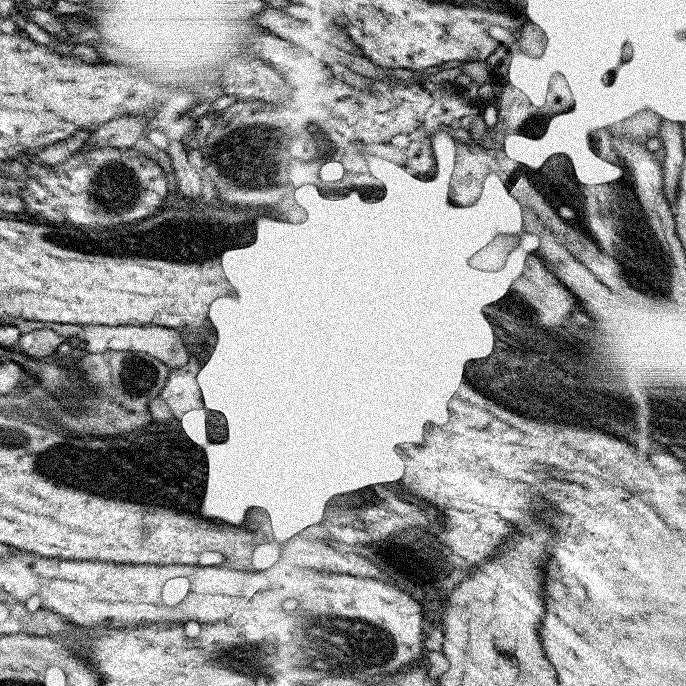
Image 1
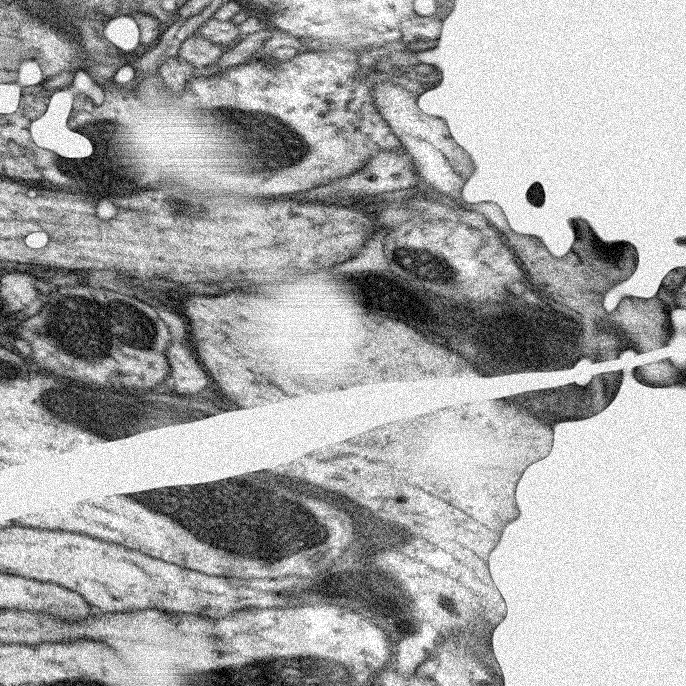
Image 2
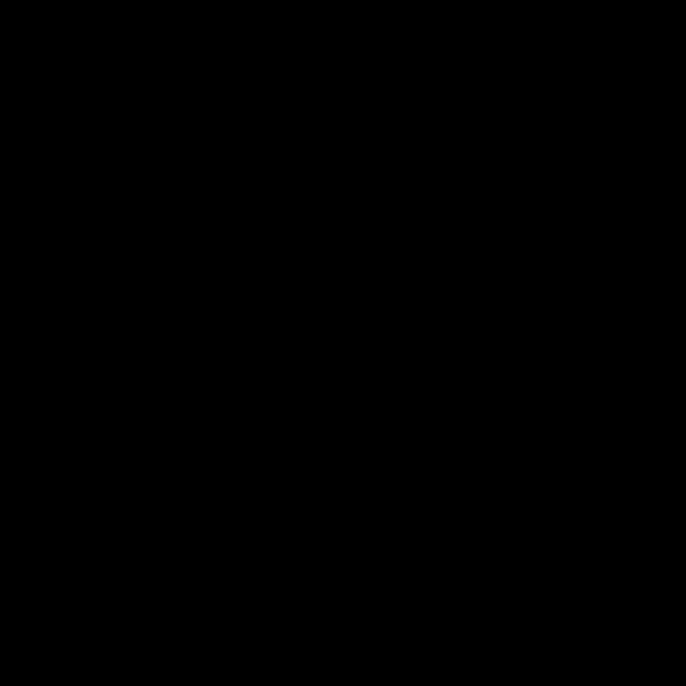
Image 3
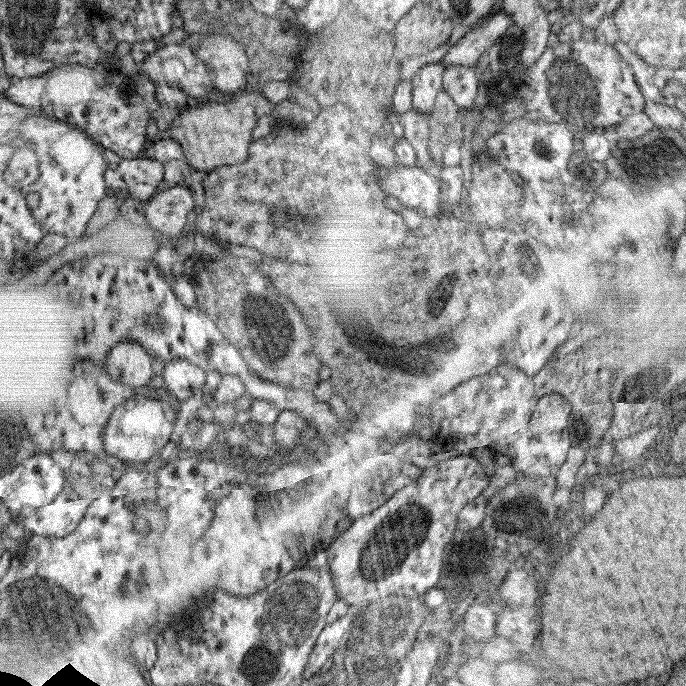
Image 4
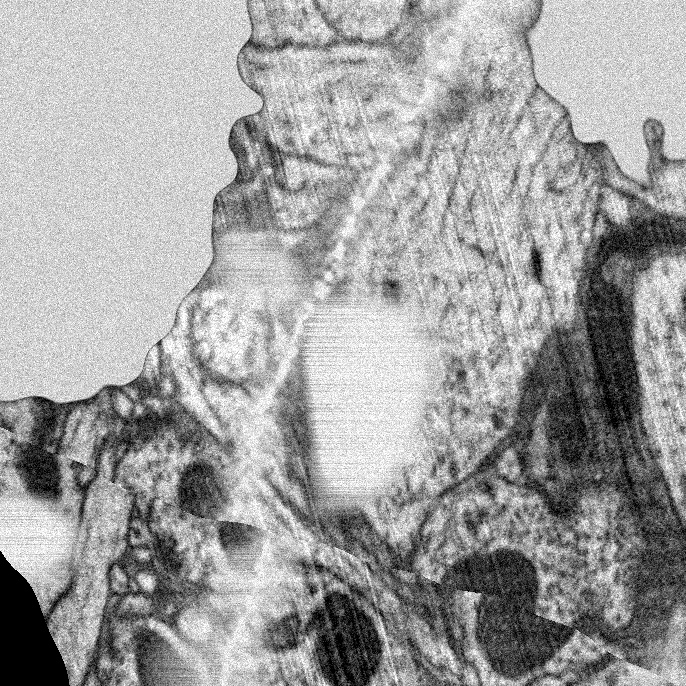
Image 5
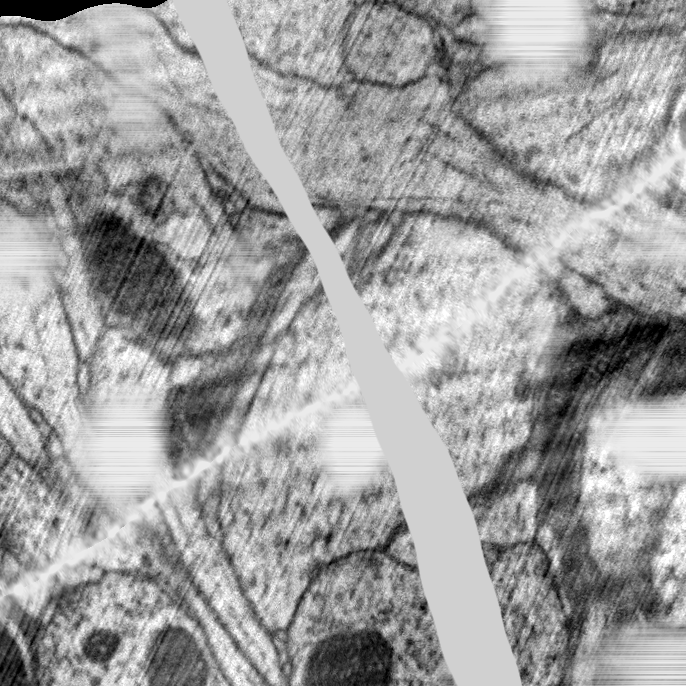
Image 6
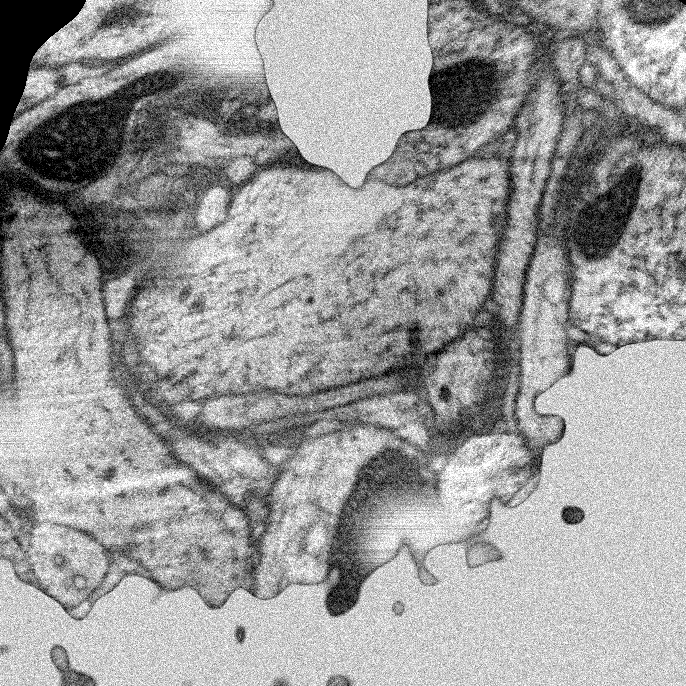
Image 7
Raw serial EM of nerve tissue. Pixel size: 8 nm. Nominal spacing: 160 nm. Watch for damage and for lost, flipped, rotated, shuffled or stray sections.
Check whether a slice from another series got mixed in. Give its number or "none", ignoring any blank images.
4

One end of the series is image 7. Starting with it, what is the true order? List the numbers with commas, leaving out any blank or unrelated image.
7, 6, 5, 2, 1

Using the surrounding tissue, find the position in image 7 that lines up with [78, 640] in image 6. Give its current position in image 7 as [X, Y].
[656, 322]

